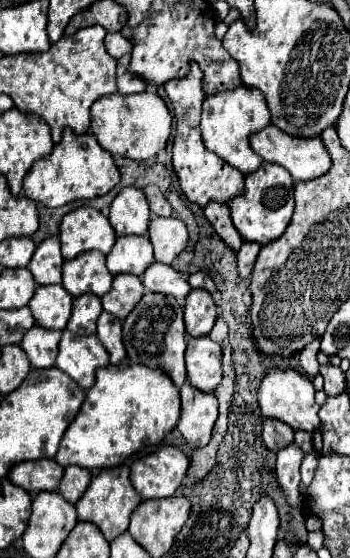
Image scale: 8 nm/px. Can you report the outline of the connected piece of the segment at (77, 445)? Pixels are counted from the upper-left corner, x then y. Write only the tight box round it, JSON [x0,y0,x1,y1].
[54,361,180,469]

